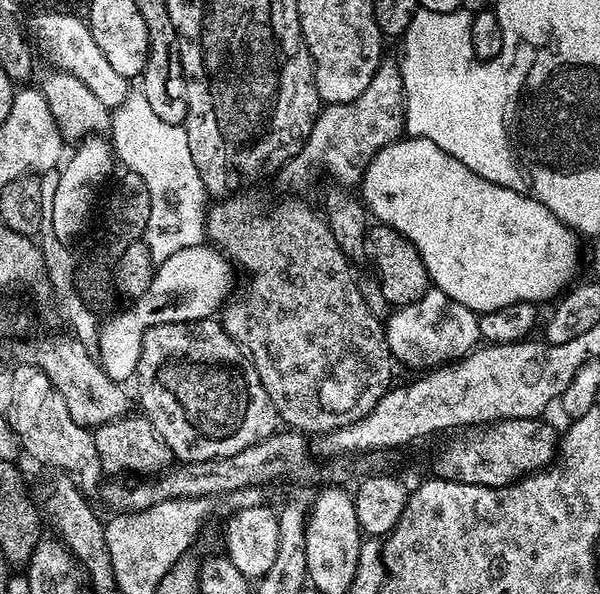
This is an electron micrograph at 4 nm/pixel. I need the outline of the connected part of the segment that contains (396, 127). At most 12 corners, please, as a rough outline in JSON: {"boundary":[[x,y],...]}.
{"boundary":[[383,61],[355,101],[320,108],[281,167],[353,189],[405,134],[401,68]]}

